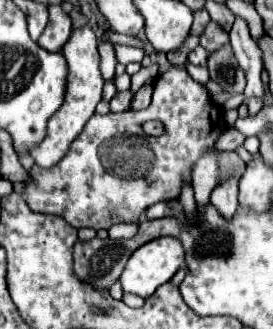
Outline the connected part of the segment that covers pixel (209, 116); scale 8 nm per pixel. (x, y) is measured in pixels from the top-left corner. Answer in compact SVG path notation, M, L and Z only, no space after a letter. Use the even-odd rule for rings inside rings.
M171 66L155 80L153 102L147 110L109 112L105 116L95 114L75 138L75 144L71 144L71 152L67 152L59 164L51 168L37 168L37 164L33 164L29 170L31 180L25 182L23 200L31 210L61 216L75 228L109 230L121 222L139 224L149 206L179 198L183 184L191 184L193 164L207 152L215 152L217 156L219 184L223 184L231 172L239 178L243 176L245 162L237 152L221 152L215 148L225 126L223 108L213 104L203 84L195 82L185 68ZM145 120L161 120L165 132L157 138L143 138L141 124ZM145 140L151 144L155 160L147 164L147 168L135 168L137 162L145 162L143 154L135 154L135 144L145 146Z

